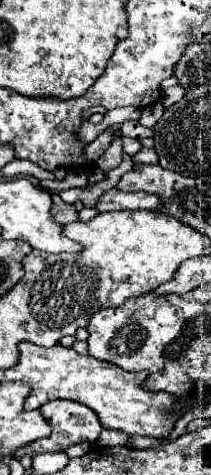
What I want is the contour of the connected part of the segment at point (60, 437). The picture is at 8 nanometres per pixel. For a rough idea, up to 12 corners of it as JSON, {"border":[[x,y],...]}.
{"border":[[74,401],[40,407],[52,427],[50,447],[22,447],[24,453],[64,451],[96,441],[102,425],[94,411]]}

